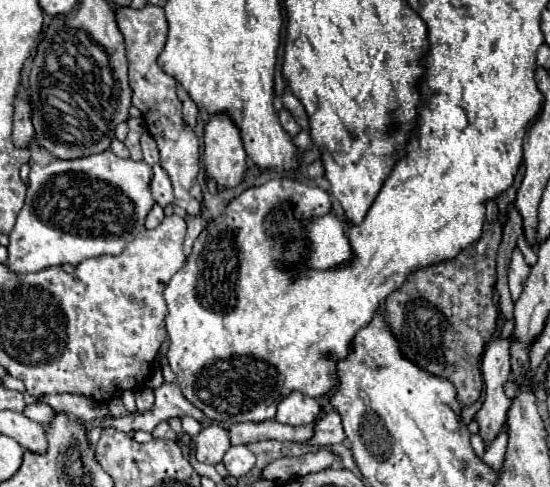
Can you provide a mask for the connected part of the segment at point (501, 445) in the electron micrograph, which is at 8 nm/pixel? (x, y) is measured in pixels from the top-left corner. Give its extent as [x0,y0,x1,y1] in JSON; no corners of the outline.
[484,426,508,470]

